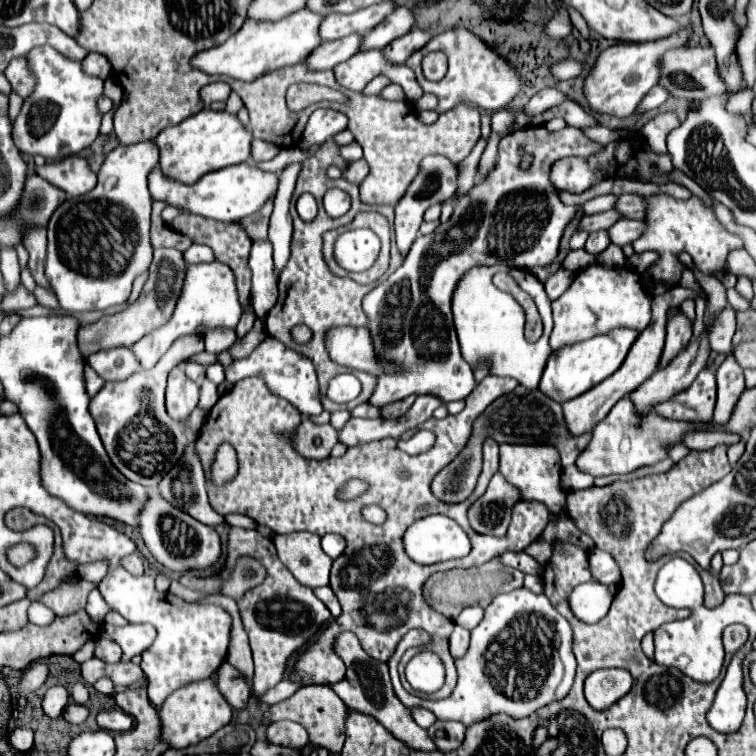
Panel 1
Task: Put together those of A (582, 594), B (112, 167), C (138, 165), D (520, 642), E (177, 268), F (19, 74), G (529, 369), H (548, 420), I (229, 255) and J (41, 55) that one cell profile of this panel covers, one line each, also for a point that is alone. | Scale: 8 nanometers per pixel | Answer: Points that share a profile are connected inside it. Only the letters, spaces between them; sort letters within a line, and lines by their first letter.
A
B C
D
E
F
G
H
I
J

